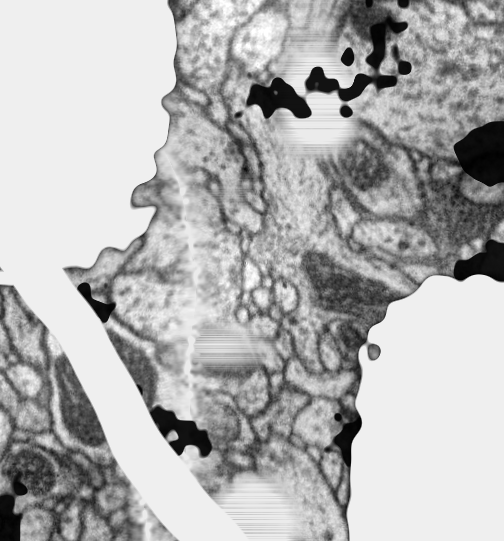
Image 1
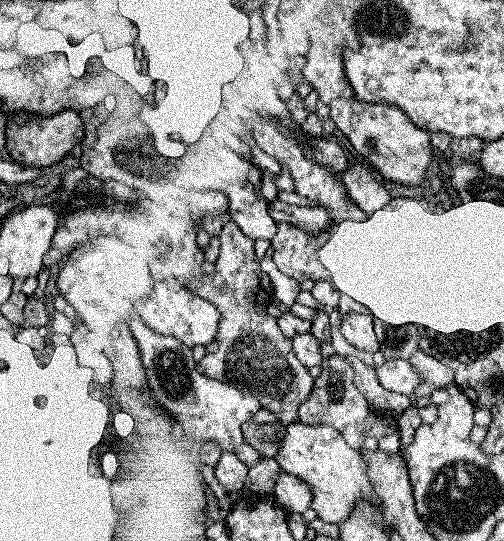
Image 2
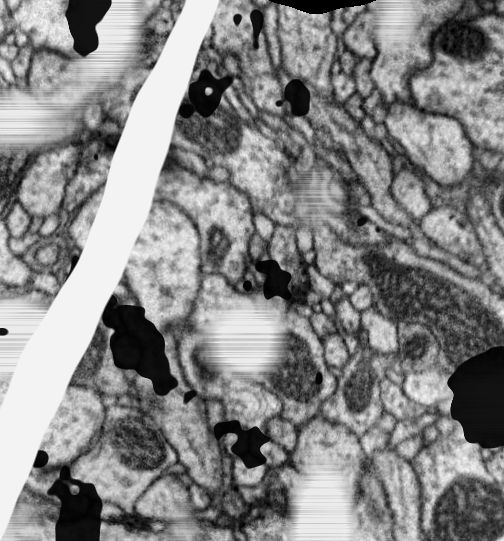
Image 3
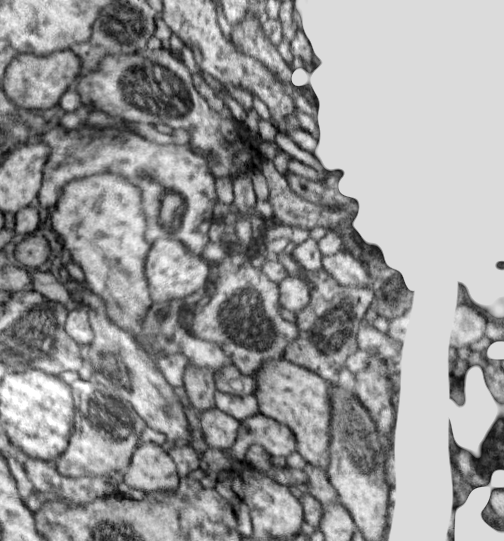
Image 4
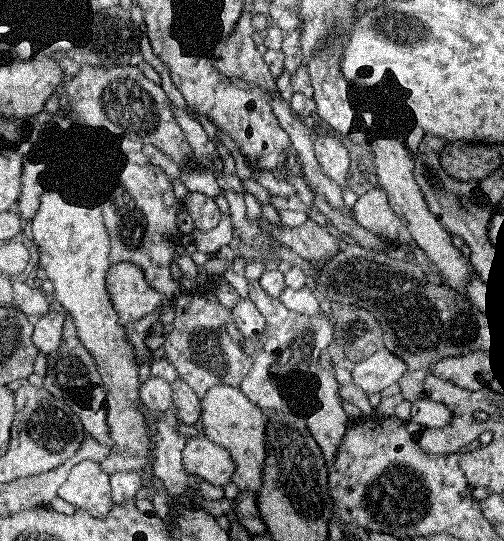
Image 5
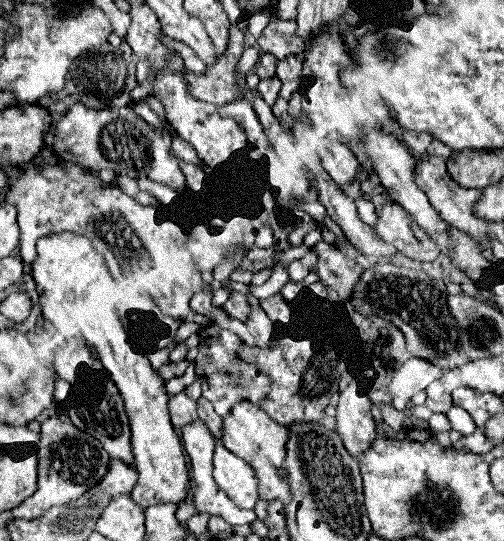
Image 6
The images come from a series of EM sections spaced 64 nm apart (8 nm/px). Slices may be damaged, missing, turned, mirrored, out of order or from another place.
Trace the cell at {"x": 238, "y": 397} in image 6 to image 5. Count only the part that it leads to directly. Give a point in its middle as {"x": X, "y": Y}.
{"x": 204, "y": 355}

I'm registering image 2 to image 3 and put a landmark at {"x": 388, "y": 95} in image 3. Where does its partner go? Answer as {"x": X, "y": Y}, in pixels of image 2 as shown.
{"x": 329, "y": 86}

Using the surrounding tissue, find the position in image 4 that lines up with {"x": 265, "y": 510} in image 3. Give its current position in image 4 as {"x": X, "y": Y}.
{"x": 250, "y": 466}

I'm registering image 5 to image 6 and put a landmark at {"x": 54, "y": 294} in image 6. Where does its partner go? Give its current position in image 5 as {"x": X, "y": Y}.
{"x": 48, "y": 249}

